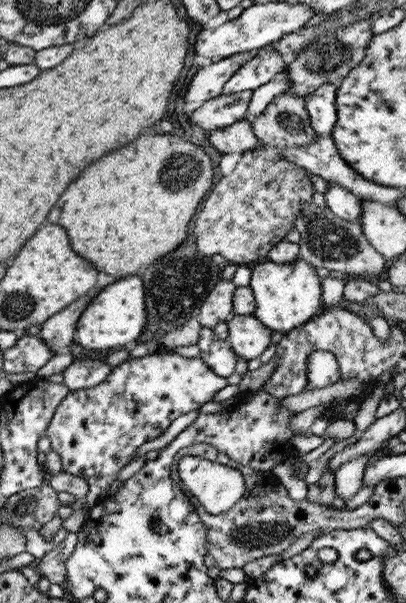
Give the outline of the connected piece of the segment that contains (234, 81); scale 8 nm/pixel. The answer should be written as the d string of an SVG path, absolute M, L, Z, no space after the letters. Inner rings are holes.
M275 43L258 47L258 54L226 81L220 95L256 90L276 75L285 76L288 64L284 63L280 54L276 54L277 50L273 46Z

